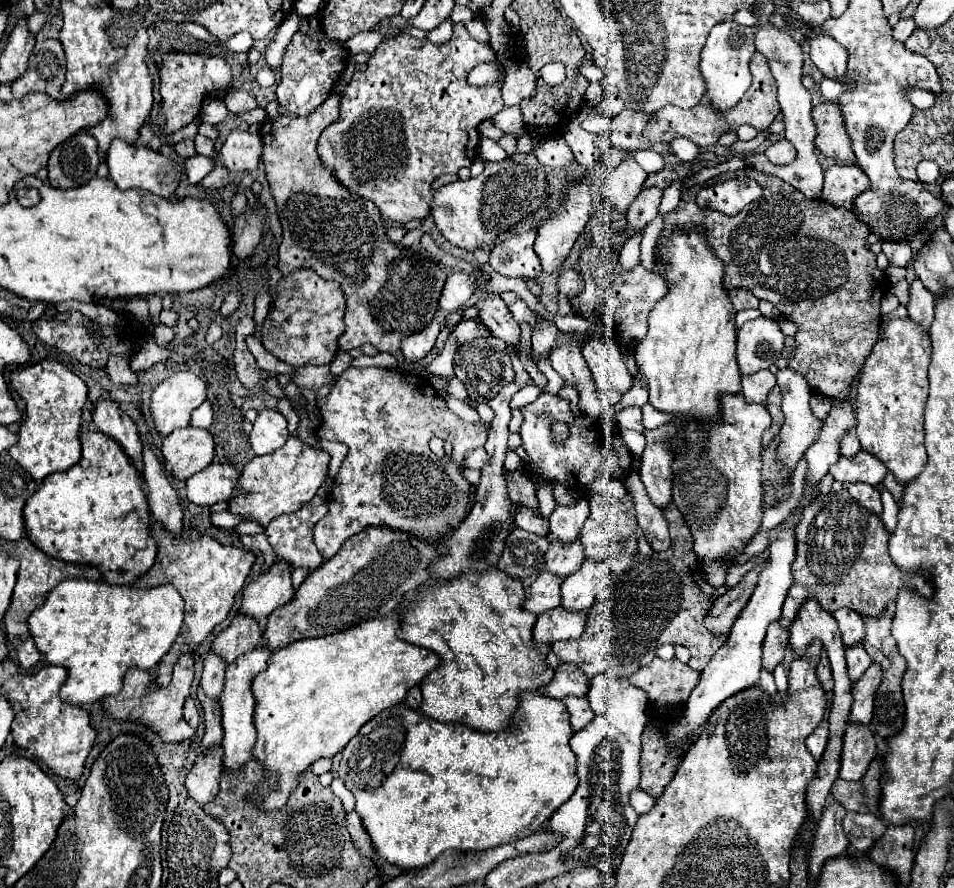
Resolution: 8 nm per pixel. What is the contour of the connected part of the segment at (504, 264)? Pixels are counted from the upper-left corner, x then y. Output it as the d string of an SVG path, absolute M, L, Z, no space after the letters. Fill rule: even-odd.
M529 229L521 235L513 235L511 239L493 247L489 265L493 271L507 277L539 277L541 265L539 257L533 249L537 237L537 229Z

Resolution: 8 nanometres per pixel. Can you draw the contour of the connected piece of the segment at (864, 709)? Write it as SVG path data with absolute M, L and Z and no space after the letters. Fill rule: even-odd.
M871 663L871 667L853 687L853 707L851 707L851 717L849 717L851 723L861 723L861 725L871 723L873 701L875 701L875 693L881 681L883 681L883 669L877 663Z

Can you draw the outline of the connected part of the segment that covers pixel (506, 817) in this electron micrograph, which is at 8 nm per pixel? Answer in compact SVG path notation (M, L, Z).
M527 691L527 693L521 693L521 699L519 699L519 705L517 707L525 707L523 709L517 709L517 713L513 715L513 721L507 729L503 731L477 731L477 729L471 729L463 723L441 723L441 721L435 721L431 717L427 717L425 713L417 711L417 709L411 709L407 707L405 703L399 703L399 705L393 705L391 709L385 709L383 713L379 713L379 717L373 717L371 721L367 721L359 735L349 741L343 749L343 757L341 757L341 765L339 765L339 777L345 781L345 785L353 791L355 799L357 799L357 813L361 815L363 819L363 825L377 849L377 853L401 867L403 871L409 871L409 869L417 869L421 865L429 865L431 861L435 861L437 855L441 855L443 851L447 849L457 849L457 851L487 851L487 849L493 849L493 847L499 847L503 843L511 843L511 841L519 841L521 837L529 837L531 833L539 831L549 819L551 815L575 793L577 789L577 773L575 773L575 763L577 763L577 757L575 753L571 751L569 747L569 739L573 735L573 729L571 729L571 723L569 723L569 713L567 713L567 707L563 705L563 701L555 701L551 697L543 697L535 691Z

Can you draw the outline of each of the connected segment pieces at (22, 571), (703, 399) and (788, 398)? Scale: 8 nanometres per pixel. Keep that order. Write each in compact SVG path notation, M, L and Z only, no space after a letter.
M27 537L15 541L15 543L9 543L9 553L15 555L21 563L19 567L19 573L17 573L17 585L15 585L15 591L13 591L13 599L11 599L11 605L3 617L3 629L5 629L5 635L7 635L7 643L9 647L17 653L17 659L19 659L19 667L23 669L31 669L35 667L35 663L39 661L41 653L37 651L37 647L33 645L33 637L27 629L27 619L29 619L29 613L35 611L37 607L43 605L47 593L59 585L61 581L65 579L85 579L85 581L99 581L101 575L95 567L89 567L89 565L73 565L73 563L67 563L67 561L59 561L59 559L53 559L49 555L45 555L41 549L37 549Z
M697 225L691 231L671 227L667 235L659 237L655 251L655 265L659 275L667 283L667 295L655 303L649 313L649 333L635 347L635 359L639 371L649 381L649 403L669 415L691 415L691 417L719 417L719 395L741 393L741 373L735 359L735 309L757 309L759 301L747 289L731 289L729 295L723 287L725 265L715 257L715 251L707 245L705 227Z
M789 367L777 371L777 383L783 391L783 415L785 423L781 427L781 443L779 443L779 463L785 465L787 471L795 471L799 459L807 451L807 445L819 437L819 425L821 421L811 413L809 409L809 399L811 399L811 385L807 385L805 377Z

